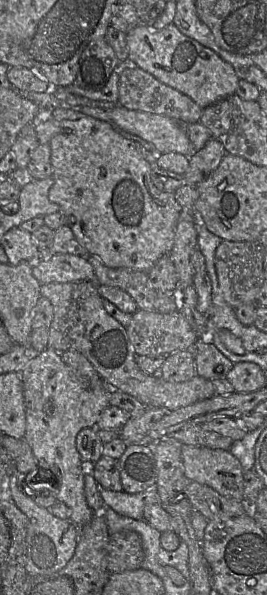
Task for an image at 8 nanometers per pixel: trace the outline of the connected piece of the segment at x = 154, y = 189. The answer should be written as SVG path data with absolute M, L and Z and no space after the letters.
M57 107L50 117L59 123L60 132L49 142L54 184L48 197L60 206L68 217L76 239L91 254L111 268L130 268L148 273L156 262L170 254L175 242L181 206L174 192L159 189L151 178L151 164L143 154L143 147L123 137L109 123L88 116L70 107Z

